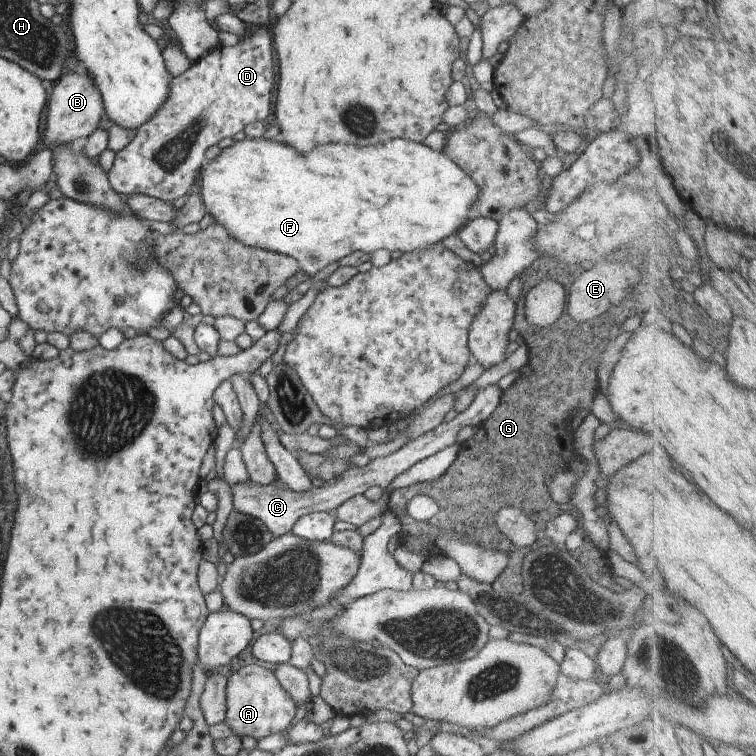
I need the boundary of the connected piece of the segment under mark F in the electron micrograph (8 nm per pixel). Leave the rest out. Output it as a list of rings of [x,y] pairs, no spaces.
[[[239,136],[235,142],[227,148],[223,148],[213,160],[208,160],[205,166],[201,166],[201,170],[196,174],[197,188],[201,185],[201,198],[204,210],[213,219],[212,223],[221,225],[225,232],[237,243],[241,243],[246,247],[261,249],[281,253],[298,262],[299,268],[311,276],[316,274],[321,268],[327,266],[333,260],[339,260],[345,255],[359,251],[368,253],[373,250],[399,250],[399,252],[408,253],[411,251],[420,251],[425,247],[435,247],[437,243],[441,243],[441,238],[448,234],[455,234],[460,231],[460,226],[464,225],[471,218],[471,208],[476,199],[477,192],[481,192],[481,188],[473,182],[473,178],[469,176],[463,169],[458,168],[457,164],[449,156],[445,156],[445,152],[433,152],[431,148],[427,148],[423,144],[416,142],[414,139],[393,139],[389,140],[389,144],[375,144],[375,146],[351,146],[351,144],[321,144],[317,148],[313,148],[311,152],[307,152],[305,156],[293,152],[293,148],[289,148],[287,144],[279,144],[275,140],[263,140]]]

